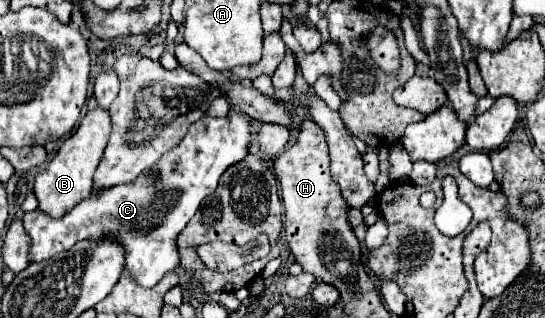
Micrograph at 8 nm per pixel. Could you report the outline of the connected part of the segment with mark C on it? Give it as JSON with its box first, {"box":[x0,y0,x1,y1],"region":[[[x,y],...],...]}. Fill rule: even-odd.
{"box":[23,109,251,287],"region":[[[231,109],[227,117],[221,119],[205,115],[189,127],[177,147],[169,149],[157,165],[145,169],[135,181],[97,189],[59,219],[53,219],[39,209],[25,213],[23,227],[31,237],[29,261],[45,261],[71,249],[79,241],[99,241],[111,235],[123,245],[125,271],[135,283],[141,287],[155,287],[165,273],[177,269],[177,237],[201,205],[203,197],[217,189],[219,177],[227,167],[247,157],[251,133],[251,119],[239,109]]]}

